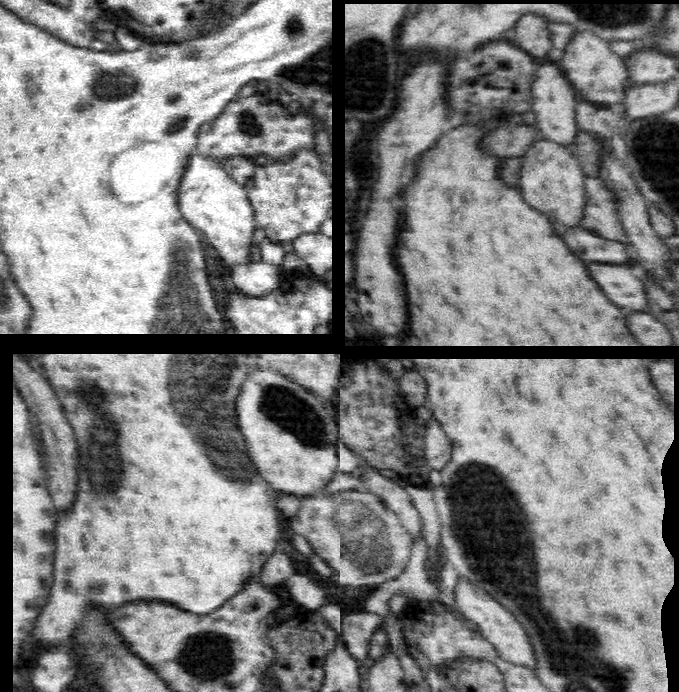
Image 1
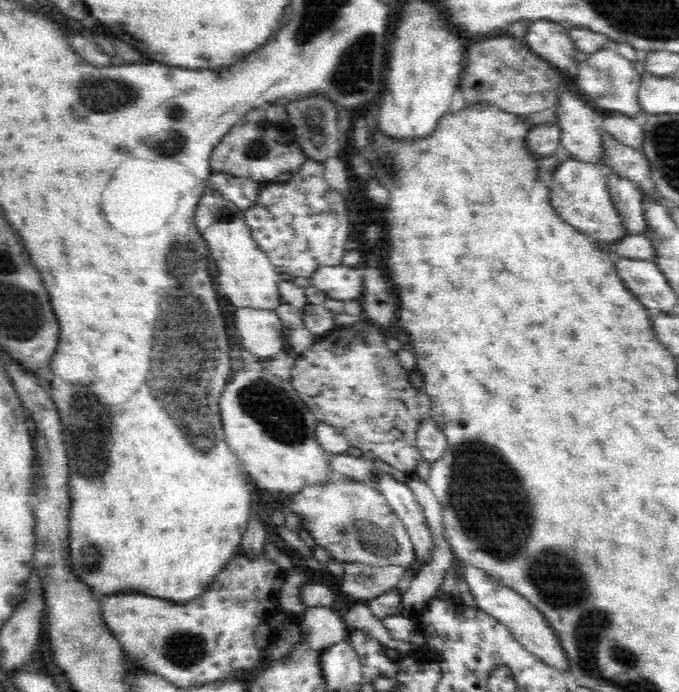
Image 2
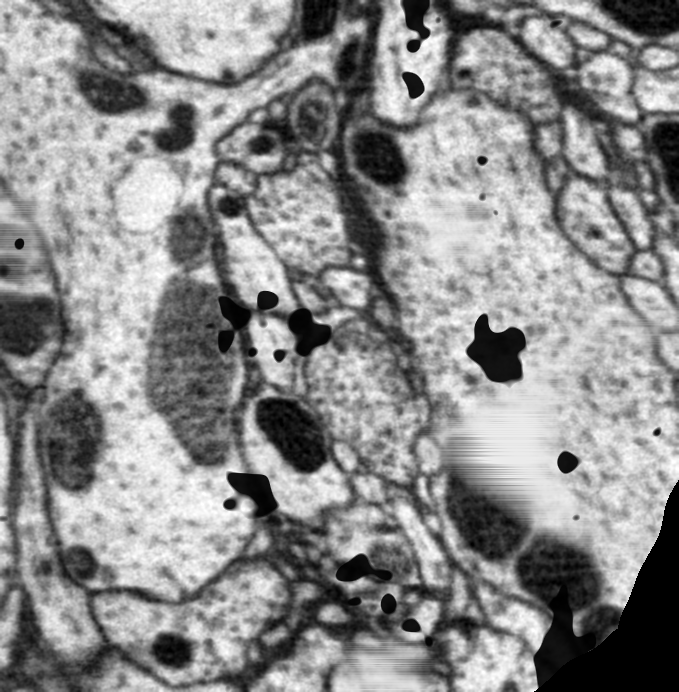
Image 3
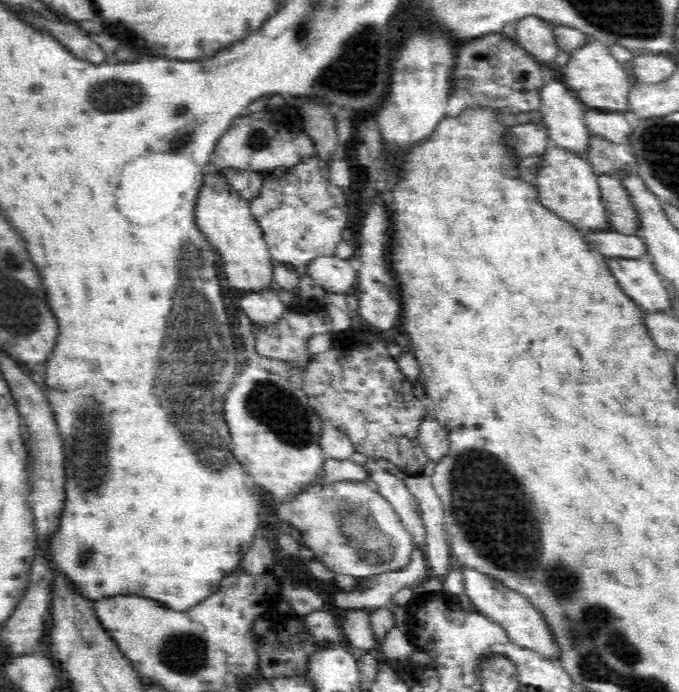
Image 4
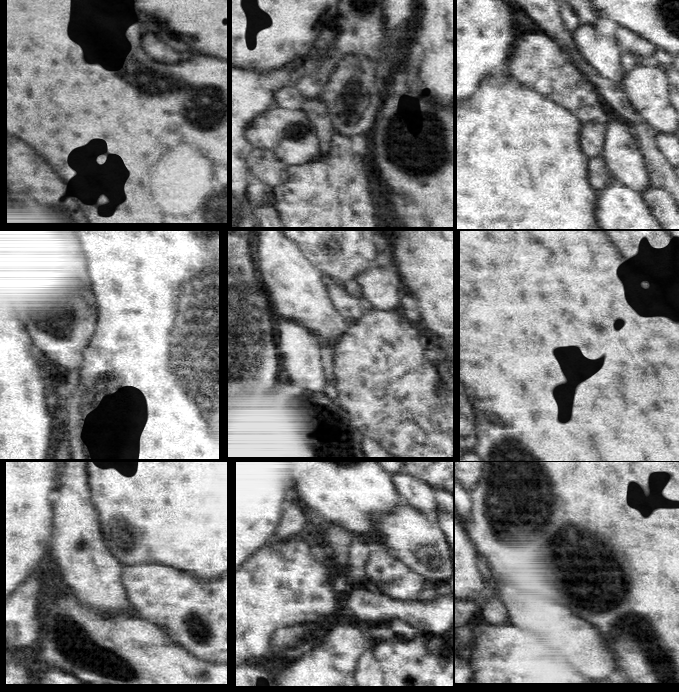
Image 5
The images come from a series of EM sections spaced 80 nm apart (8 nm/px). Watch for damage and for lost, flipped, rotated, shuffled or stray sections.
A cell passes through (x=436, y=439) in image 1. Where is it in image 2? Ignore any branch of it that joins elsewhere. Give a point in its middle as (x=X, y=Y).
(x=434, y=447)

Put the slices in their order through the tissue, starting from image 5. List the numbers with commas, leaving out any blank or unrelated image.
5, 3, 2, 4, 1

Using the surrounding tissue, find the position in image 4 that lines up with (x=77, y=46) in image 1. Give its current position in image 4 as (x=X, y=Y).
(x=82, y=57)

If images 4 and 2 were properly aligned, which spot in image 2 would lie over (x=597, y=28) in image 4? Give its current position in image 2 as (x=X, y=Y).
(x=608, y=28)

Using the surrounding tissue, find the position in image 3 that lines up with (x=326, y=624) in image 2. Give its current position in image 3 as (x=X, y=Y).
(x=327, y=638)

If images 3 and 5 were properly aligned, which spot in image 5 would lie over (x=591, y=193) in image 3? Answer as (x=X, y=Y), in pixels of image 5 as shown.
(x=624, y=187)

